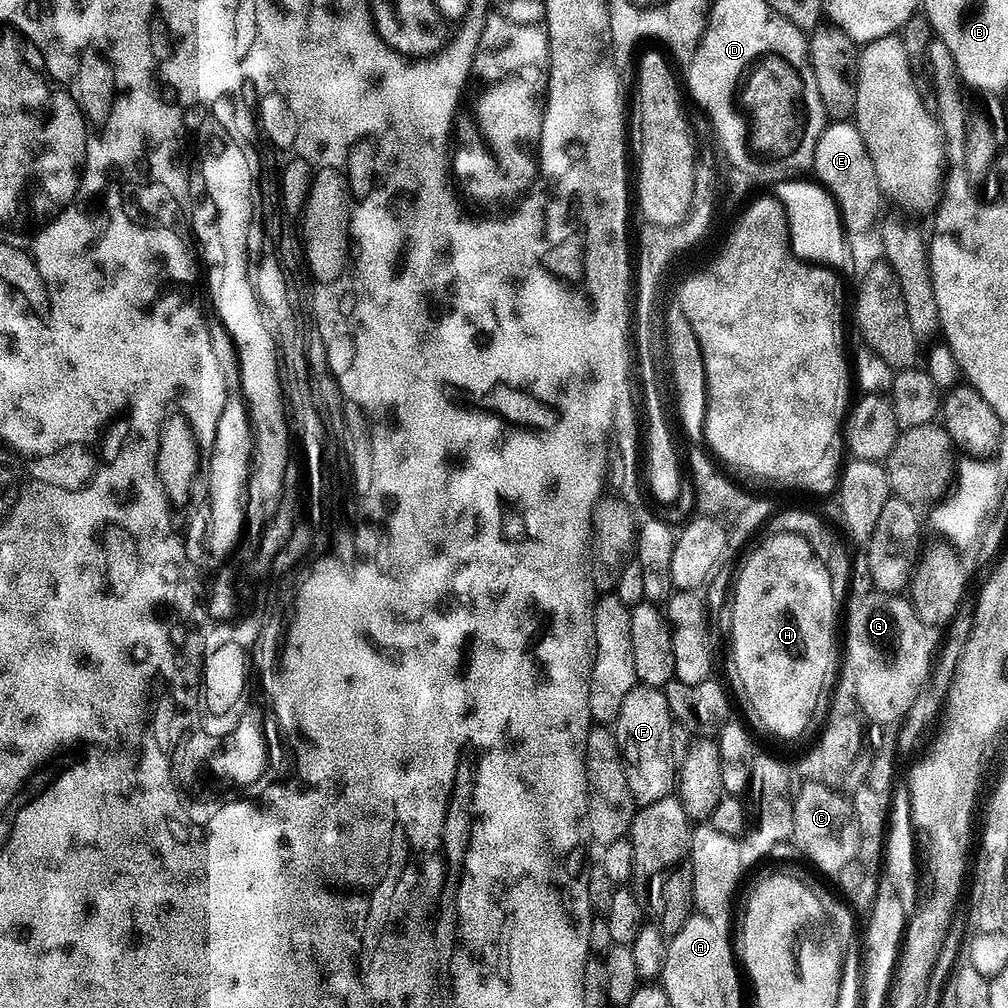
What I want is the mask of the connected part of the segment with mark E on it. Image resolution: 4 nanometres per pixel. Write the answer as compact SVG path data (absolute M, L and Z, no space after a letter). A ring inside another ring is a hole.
M832 122L825 127L814 150L811 171L816 172L815 179L827 188L836 201L836 206L840 209L840 222L849 237L855 238L870 231L872 227L877 227L876 219L880 216L880 200L882 201L878 174L874 174L874 162L870 162L866 142L862 142L862 134L855 123Z

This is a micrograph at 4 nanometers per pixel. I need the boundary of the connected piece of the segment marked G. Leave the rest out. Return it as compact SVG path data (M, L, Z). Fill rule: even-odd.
M875 590L869 593L869 596L858 597L848 608L848 672L852 675L852 692L865 721L873 720L876 726L896 726L907 716L914 698L929 681L934 665L934 648L932 650L932 640L928 637L930 628L918 618L911 599Z

